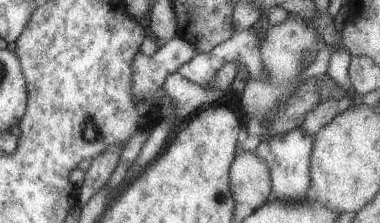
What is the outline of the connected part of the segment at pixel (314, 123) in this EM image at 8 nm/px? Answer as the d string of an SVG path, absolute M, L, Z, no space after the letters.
M349 93L347 96L342 96L340 99L332 98L320 102L316 110L312 110L301 128L308 134L316 134L325 124L328 124L335 116L351 109L358 103L358 97Z

